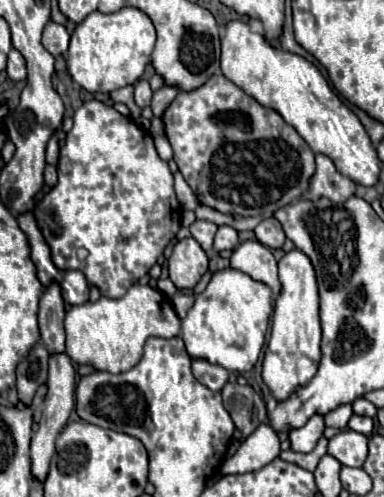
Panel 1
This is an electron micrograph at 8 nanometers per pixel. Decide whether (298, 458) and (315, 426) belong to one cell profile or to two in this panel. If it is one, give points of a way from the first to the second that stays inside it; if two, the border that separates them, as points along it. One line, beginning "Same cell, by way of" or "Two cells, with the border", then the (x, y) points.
Two cells, with the border (291, 448), (292, 451), (297, 451), (300, 453), (311, 453), (316, 448), (318, 441), (323, 437)

